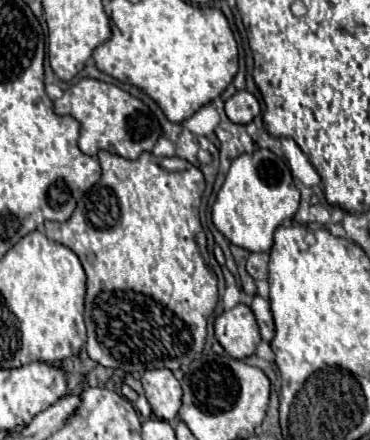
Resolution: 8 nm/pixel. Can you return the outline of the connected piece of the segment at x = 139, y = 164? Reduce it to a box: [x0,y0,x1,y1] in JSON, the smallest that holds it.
[46,150,218,374]

